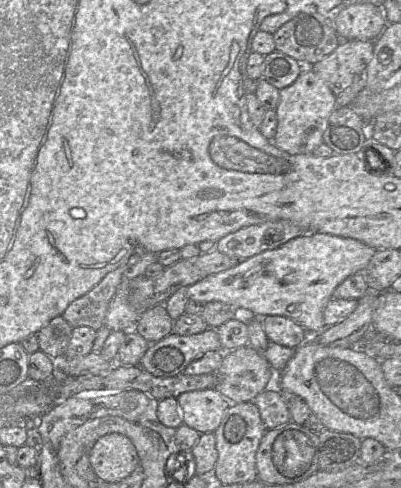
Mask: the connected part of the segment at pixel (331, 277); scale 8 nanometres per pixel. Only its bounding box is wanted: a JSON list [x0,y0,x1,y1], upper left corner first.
[187,232,376,336]

